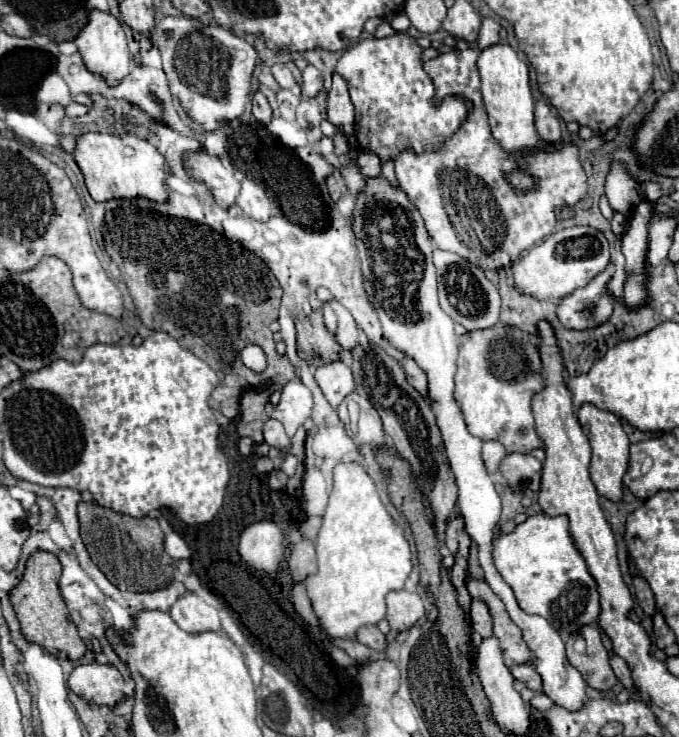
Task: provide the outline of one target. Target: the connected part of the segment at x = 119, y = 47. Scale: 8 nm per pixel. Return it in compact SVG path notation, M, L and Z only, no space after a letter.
M93 10L89 14L87 26L75 38L75 44L79 48L85 68L89 72L95 72L97 76L103 76L103 80L107 80L107 84L119 84L119 80L123 80L131 72L131 56L127 50L127 38L125 38L123 26L119 24L119 20L115 16Z

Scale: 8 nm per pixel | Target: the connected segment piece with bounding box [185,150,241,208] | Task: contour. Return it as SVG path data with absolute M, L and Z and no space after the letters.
M201 150L201 152L189 154L185 166L193 180L205 182L211 188L217 204L221 204L223 208L229 208L235 202L241 184L233 176L233 172L223 166L219 158Z

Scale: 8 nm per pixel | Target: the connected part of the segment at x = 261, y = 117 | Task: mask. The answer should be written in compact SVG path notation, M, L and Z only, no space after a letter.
M255 92L255 96L253 96L253 116L255 116L263 126L267 126L267 124L271 122L271 118L273 118L273 110L271 110L267 98L265 98L261 92Z

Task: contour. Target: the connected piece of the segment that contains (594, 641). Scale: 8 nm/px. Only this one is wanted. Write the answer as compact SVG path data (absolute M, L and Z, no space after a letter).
M583 626L581 634L587 640L583 654L573 650L573 642L567 642L567 658L581 672L583 680L597 690L609 690L615 686L617 678L609 666L609 652L601 642L597 626Z

